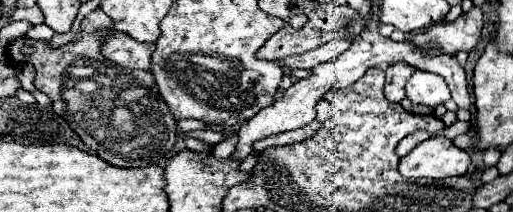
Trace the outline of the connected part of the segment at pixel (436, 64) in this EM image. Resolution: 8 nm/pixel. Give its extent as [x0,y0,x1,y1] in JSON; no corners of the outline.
[231,28,470,162]

